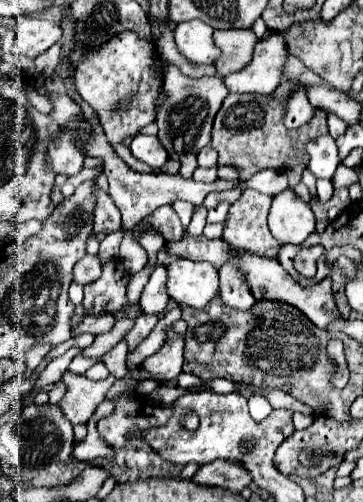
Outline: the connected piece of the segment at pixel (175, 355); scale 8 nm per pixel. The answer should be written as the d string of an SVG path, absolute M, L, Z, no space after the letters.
M168 329L166 341L170 341L170 345L164 345L158 353L150 355L142 367L144 371L156 381L170 381L176 379L178 373L182 371L182 347L184 347L184 339L180 335L174 333L174 329Z

